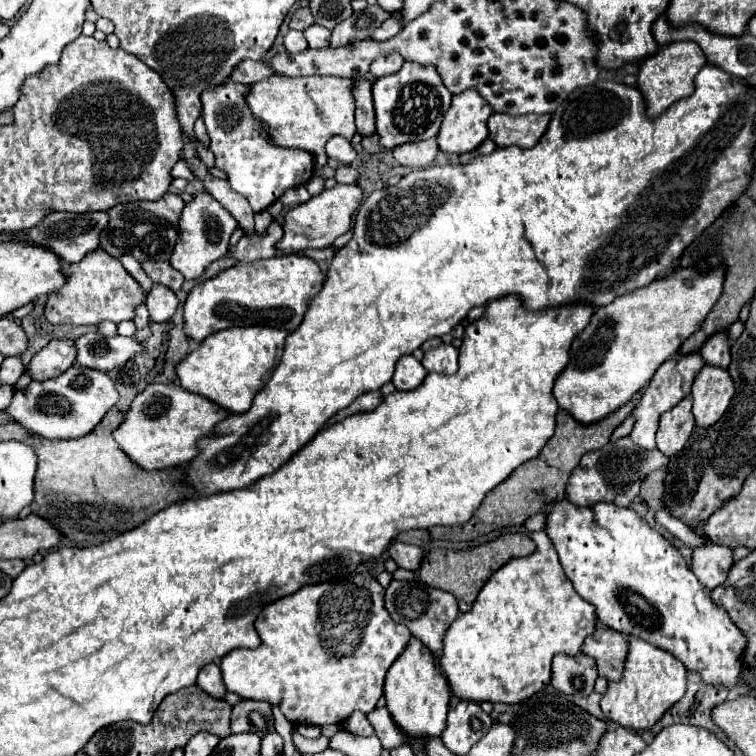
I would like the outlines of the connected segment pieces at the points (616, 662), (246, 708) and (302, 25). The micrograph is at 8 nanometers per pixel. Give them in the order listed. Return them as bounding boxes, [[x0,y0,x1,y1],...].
[[582,628,628,680],[232,700,274,736],[290,8,314,30]]

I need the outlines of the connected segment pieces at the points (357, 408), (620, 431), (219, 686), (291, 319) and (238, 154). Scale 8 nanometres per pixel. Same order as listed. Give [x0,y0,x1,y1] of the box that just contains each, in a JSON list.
[[328,392,382,424],[610,418,634,442],[196,664,226,698],[184,254,324,342],[202,80,314,212]]

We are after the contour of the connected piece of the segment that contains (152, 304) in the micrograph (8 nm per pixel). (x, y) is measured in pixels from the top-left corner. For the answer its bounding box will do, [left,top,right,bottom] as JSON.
[144,284,178,322]

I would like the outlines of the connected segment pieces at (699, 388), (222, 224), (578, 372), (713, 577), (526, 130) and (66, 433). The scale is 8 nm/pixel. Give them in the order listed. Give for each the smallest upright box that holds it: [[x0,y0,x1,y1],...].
[[692,366,734,426],[170,192,236,280],[552,268,724,424],[692,542,732,590],[488,114,550,148],[6,366,118,440]]

